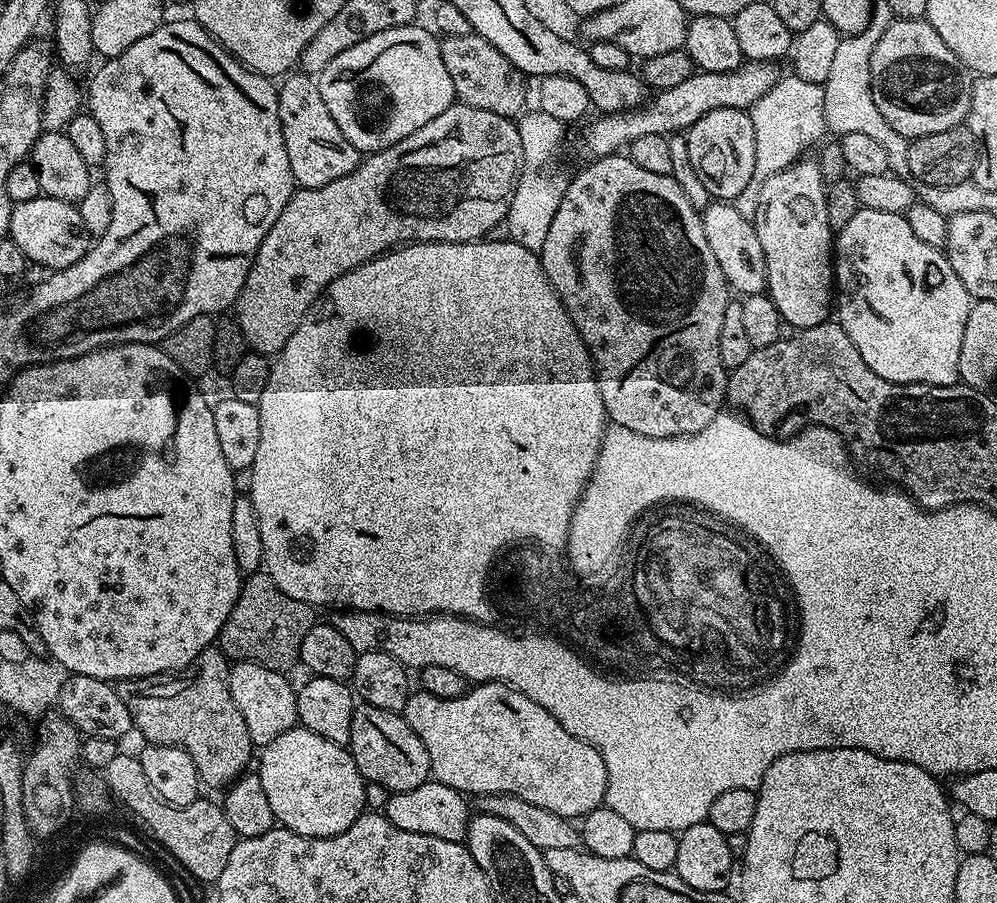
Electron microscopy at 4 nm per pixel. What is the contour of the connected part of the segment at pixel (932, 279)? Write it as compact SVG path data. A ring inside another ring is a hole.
M860 208L842 226L834 236L834 312L838 317L838 322L842 330L846 330L846 338L854 342L858 354L862 354L862 362L878 374L878 378L886 378L886 382L895 384L941 384L950 386L959 381L958 374L958 354L962 350L962 334L966 331L966 318L970 315L974 301L971 294L962 286L962 278L954 274L954 266L950 266L947 255L941 249L930 246L914 234L910 228L910 222L907 215L904 214L886 214L886 210L870 210L869 208Z

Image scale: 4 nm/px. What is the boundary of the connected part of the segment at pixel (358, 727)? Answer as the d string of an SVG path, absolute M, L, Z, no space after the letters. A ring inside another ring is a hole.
M357 703L350 718L350 738L346 745L365 781L386 786L389 793L409 792L428 783L432 776L430 754L422 746L422 738L410 730L403 715L390 710L378 710L378 706Z

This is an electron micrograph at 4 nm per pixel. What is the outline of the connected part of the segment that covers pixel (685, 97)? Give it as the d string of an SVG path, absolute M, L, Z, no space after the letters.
M750 60L732 72L697 71L690 78L686 78L686 82L678 82L678 86L670 86L670 90L655 93L651 99L630 112L610 112L597 115L597 120L589 119L583 125L584 148L592 158L614 156L627 149L628 144L634 142L634 138L642 138L646 134L668 136L683 133L692 128L698 118L710 114L710 110L751 109L752 104L758 102L758 98L762 98L762 94L766 94L766 90L770 90L770 86L780 80L782 72L776 68L779 67L771 60Z

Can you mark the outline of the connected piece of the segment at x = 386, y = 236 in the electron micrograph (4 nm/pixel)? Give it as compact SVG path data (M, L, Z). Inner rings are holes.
M454 103L438 118L426 122L422 130L414 130L402 142L398 142L389 148L383 148L381 152L373 152L361 159L360 165L350 174L342 178L334 178L334 182L326 182L326 186L317 188L300 188L292 193L290 202L278 214L278 222L270 226L266 238L262 238L262 246L258 246L252 262L252 269L248 272L246 282L242 286L240 296L234 305L234 318L244 335L245 345L251 351L260 353L261 356L275 357L290 342L290 334L298 330L298 322L310 311L316 303L321 292L328 287L331 280L337 280L342 274L354 270L359 264L365 264L367 260L374 260L377 256L383 256L385 252L403 246L409 242L443 242L446 244L467 244L473 240L485 239L496 227L505 223L510 202L514 198L514 190L520 184L520 176L524 173L524 155L522 154L522 138L517 121L510 116L494 114L490 110L478 110L474 106L466 106L462 103Z

